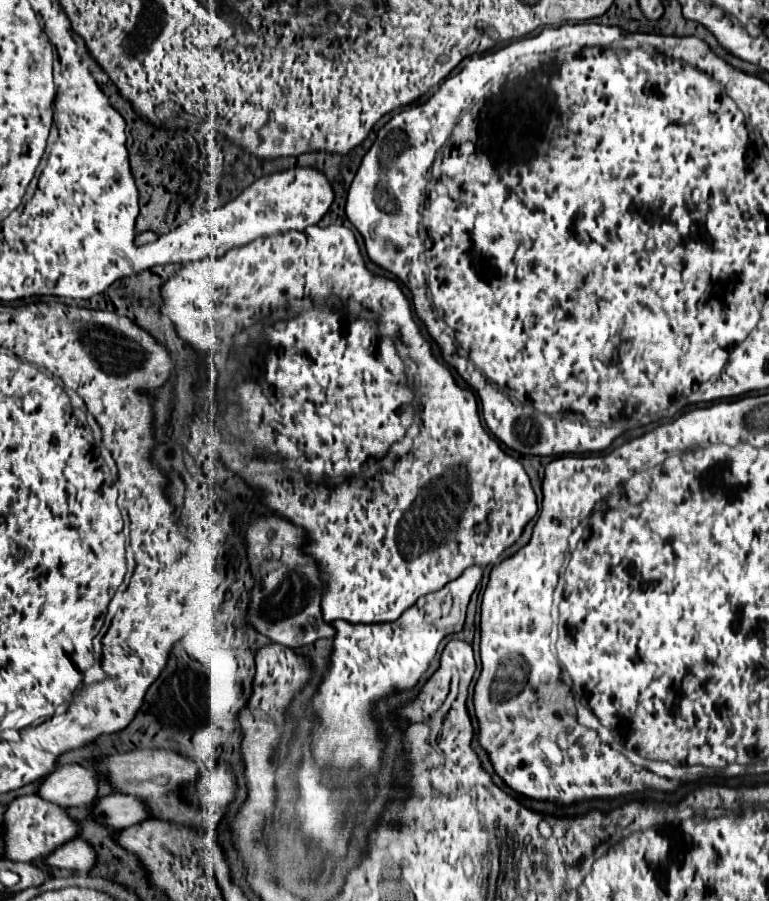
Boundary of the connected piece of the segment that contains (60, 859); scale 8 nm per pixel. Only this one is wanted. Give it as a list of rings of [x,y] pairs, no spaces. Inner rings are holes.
[[[72,840],[70,844],[60,846],[54,850],[46,862],[34,862],[36,866],[46,866],[46,868],[66,868],[66,870],[76,870],[80,874],[88,874],[98,860],[98,852],[94,846],[86,840]]]

